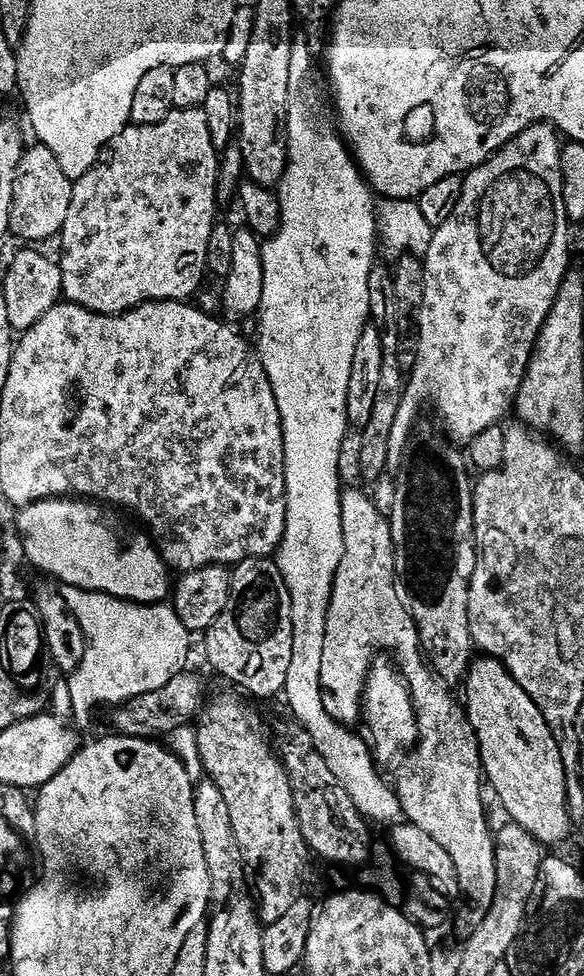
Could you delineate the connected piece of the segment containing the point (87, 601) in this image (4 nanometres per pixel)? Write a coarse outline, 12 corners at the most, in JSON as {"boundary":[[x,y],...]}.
{"boundary":[[81,591],[86,637],[50,708],[68,718],[162,690],[190,633],[167,603]]}

